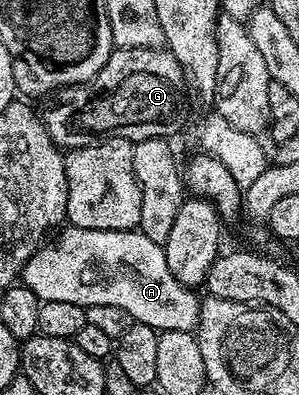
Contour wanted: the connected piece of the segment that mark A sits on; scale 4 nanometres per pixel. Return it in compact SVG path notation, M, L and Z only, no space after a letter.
M68 224L63 231L56 241L48 240L28 259L21 274L22 284L27 285L40 302L77 303L84 307L108 304L127 312L132 322L148 325L156 331L190 333L198 330L201 297L195 294L198 292L194 288L173 279L173 271L169 271L169 263L165 263L162 245L153 243L153 239L135 229L86 229Z

